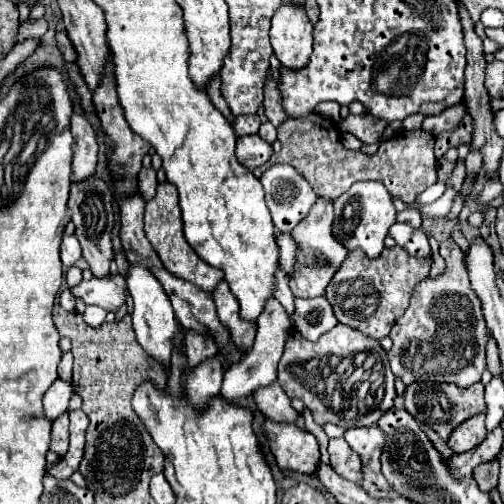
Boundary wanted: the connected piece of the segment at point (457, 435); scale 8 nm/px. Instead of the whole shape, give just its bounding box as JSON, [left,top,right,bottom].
[449,416,487,454]

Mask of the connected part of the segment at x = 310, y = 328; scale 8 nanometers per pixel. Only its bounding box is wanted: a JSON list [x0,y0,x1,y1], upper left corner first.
[291,296,337,340]

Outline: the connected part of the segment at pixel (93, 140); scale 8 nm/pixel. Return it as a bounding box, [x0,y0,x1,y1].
[71,114,97,182]

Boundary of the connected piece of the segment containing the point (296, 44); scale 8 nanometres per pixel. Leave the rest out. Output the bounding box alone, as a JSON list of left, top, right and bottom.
[271,2,313,70]

